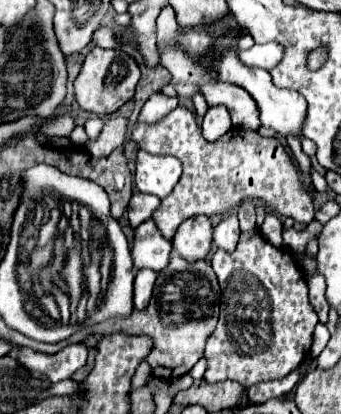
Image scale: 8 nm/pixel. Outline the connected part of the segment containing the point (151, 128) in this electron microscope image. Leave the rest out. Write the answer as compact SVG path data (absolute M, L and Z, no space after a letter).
M177 106L159 122L135 122L131 130L129 120L121 116L107 116L99 138L95 142L89 140L85 148L95 158L103 158L109 156L117 146L121 146L127 134L139 150L151 154L171 154L183 162L183 176L179 184L167 198L161 200L161 206L153 212L153 220L167 240L173 240L175 230L183 220L199 214L225 214L239 206L243 200L261 200L275 212L291 216L301 224L309 224L313 220L315 206L311 192L301 184L301 180L297 180L295 164L277 138L263 138L259 132L251 130L245 130L243 136L241 130L231 128L217 142L207 142L201 136L201 128L195 122L195 114L185 106Z

